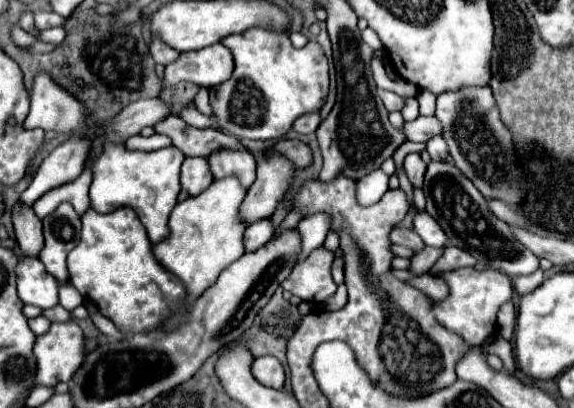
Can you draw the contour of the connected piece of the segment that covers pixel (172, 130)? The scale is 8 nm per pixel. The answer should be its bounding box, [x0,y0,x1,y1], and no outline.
[155,116,243,156]

